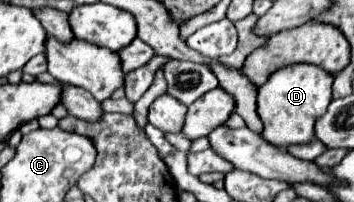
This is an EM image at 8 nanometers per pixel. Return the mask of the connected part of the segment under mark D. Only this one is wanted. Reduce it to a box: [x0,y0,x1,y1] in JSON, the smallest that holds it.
[257,63,333,147]

